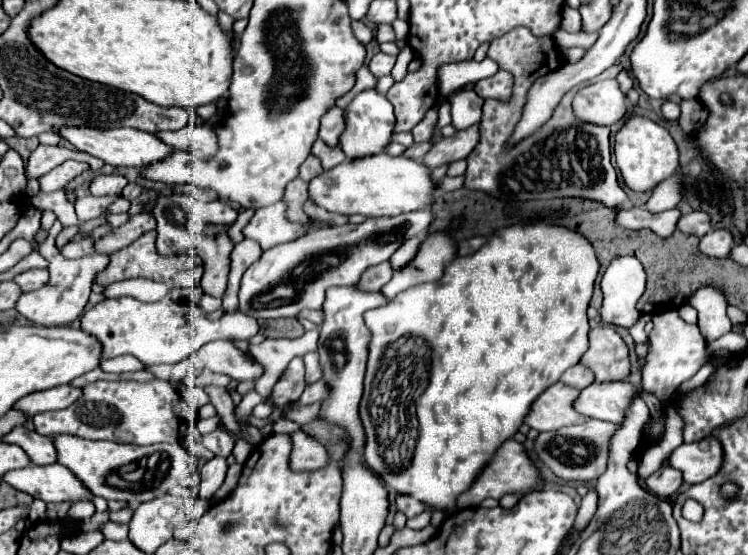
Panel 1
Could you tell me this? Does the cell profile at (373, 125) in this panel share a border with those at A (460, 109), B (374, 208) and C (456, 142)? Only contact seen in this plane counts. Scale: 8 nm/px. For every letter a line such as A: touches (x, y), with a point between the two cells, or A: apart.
A: apart
B: touches (365, 155)
C: apart

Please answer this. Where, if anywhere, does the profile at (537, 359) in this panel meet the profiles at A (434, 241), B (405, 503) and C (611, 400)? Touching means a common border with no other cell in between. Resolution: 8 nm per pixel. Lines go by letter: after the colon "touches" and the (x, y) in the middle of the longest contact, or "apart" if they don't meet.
A: touches (423, 282)
B: touches (415, 497)
C: apart

